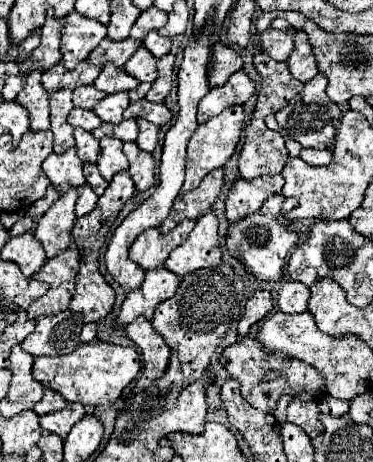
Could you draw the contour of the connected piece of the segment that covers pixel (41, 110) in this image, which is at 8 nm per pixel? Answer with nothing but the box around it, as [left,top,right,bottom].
[16,70,50,130]

